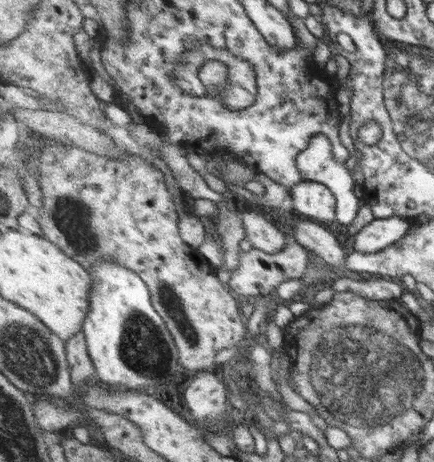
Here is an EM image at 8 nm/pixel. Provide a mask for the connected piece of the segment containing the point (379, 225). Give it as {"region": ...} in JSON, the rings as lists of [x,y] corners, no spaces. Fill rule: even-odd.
{"region":[[[403,217],[375,218],[351,238],[354,251],[376,253],[403,240],[410,232],[413,221]]]}

